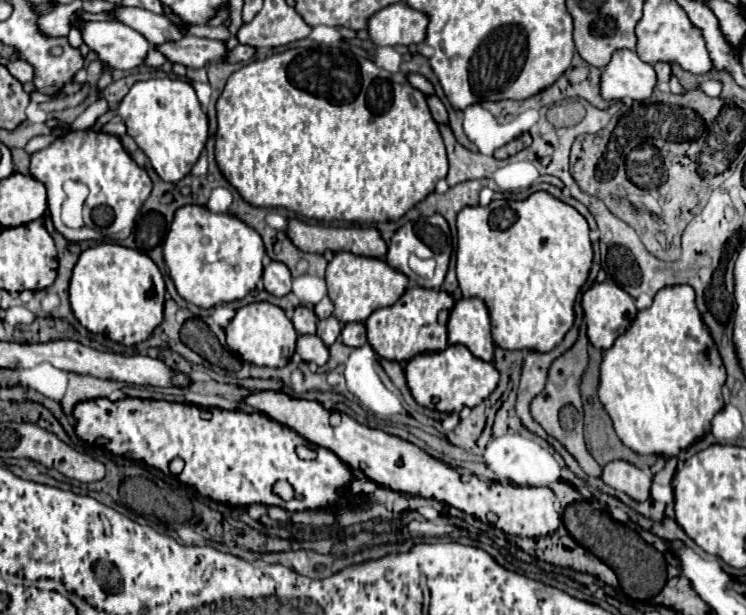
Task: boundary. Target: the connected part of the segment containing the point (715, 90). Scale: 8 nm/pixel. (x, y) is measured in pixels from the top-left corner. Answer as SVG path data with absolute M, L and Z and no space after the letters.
M709 79L700 84L701 90L711 97L717 97L720 95L723 84L720 80Z

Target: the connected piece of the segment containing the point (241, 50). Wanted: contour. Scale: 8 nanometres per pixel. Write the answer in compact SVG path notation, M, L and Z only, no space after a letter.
M239 44L237 48L233 48L227 56L227 62L249 62L255 56L255 48L247 46L247 44Z

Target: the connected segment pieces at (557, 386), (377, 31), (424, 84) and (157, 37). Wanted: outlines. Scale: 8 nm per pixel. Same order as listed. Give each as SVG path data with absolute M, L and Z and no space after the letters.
M581 332L577 342L551 364L543 392L539 392L539 396L535 396L535 400L531 402L531 414L549 436L557 438L569 450L569 454L579 462L579 466L587 474L601 476L601 466L587 452L585 442L583 442L583 406L581 406L581 396L579 396L579 382L581 382L581 374L587 366L587 344L589 344L589 340Z
M405 2L391 4L369 18L369 36L377 46L409 46L427 38L427 14Z
M411 74L411 76L409 76L409 82L411 82L417 90L421 90L425 96L435 96L433 84L431 84L425 76L421 76L421 74Z
M119 8L115 12L117 12L119 22L143 34L153 46L183 38L183 32L179 32L179 28L171 20L167 20L167 16L159 16L143 8Z

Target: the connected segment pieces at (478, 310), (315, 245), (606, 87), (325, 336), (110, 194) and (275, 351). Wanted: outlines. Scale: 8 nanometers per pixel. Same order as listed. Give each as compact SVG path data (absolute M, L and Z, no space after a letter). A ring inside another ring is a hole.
M459 298L449 314L449 344L467 346L477 358L493 360L493 336L489 312L481 298Z
M291 218L287 222L287 236L291 236L291 242L303 252L323 254L327 250L347 250L369 258L383 258L387 252L385 240L369 226L323 226Z
M617 50L611 58L611 62L601 70L601 94L607 100L623 100L623 98L633 98L633 100L649 100L653 90L657 86L657 76L655 68L639 56L635 56L633 50Z
M335 316L317 322L317 336L323 340L325 346L331 346L341 334L341 322Z
M71 130L59 138L55 138L47 148L37 150L35 154L31 154L31 176L37 178L39 182L45 184L47 188L47 202L49 202L49 212L53 218L53 224L57 228L59 234L63 234L69 242L81 242L81 240L123 240L131 234L135 218L139 214L141 204L145 202L145 198L151 192L151 180L147 176L147 172L125 152L125 148L121 146L117 136L105 134L105 132L95 132L95 130ZM65 180L77 180L89 186L89 198L85 202L85 226L83 228L67 228L61 222L61 202L65 200L65 192L63 192L63 182Z
M253 302L243 308L239 308L233 316L233 320L225 328L227 346L237 352L245 362L251 362L255 366L283 366L291 358L295 350L297 332L291 324L291 320L285 316L285 312L269 302Z

